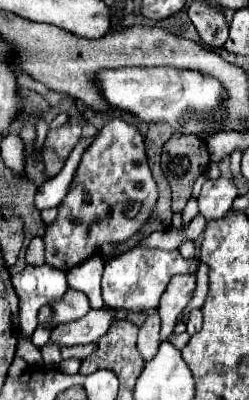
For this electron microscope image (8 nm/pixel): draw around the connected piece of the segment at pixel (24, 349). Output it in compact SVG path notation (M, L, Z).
M19 340L19 346L17 346L17 356L25 358L31 366L43 366L43 358L41 358L41 352L37 346L33 344L27 344L25 340Z

